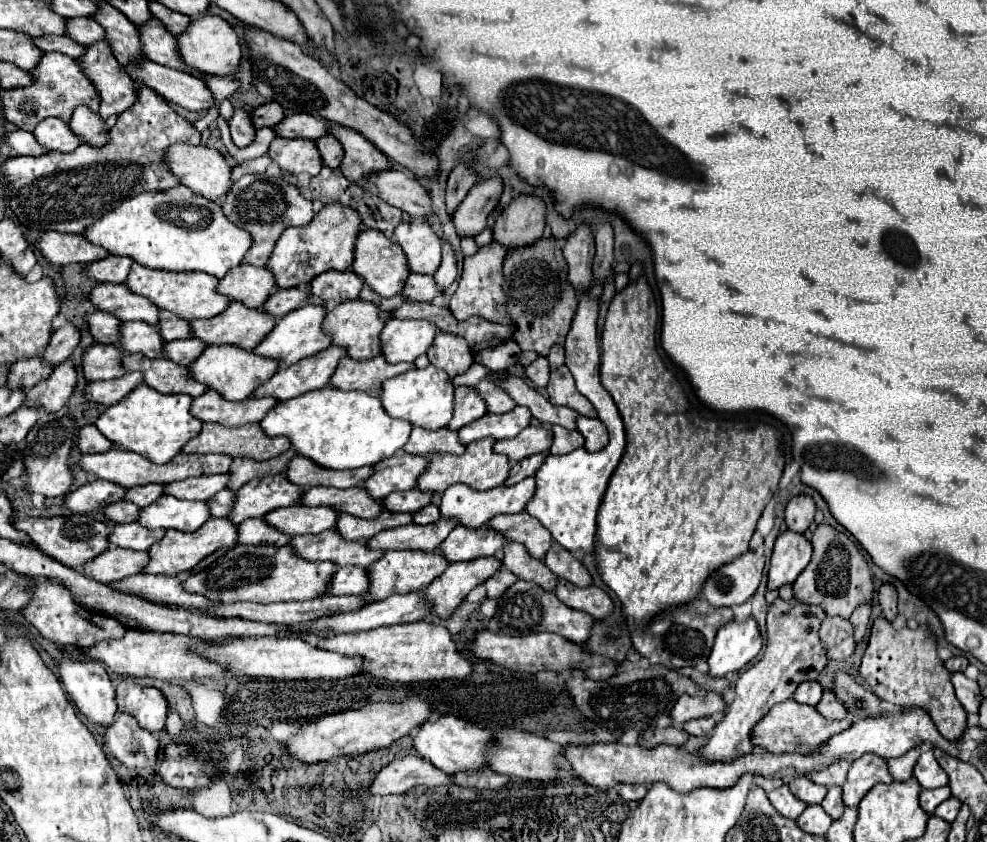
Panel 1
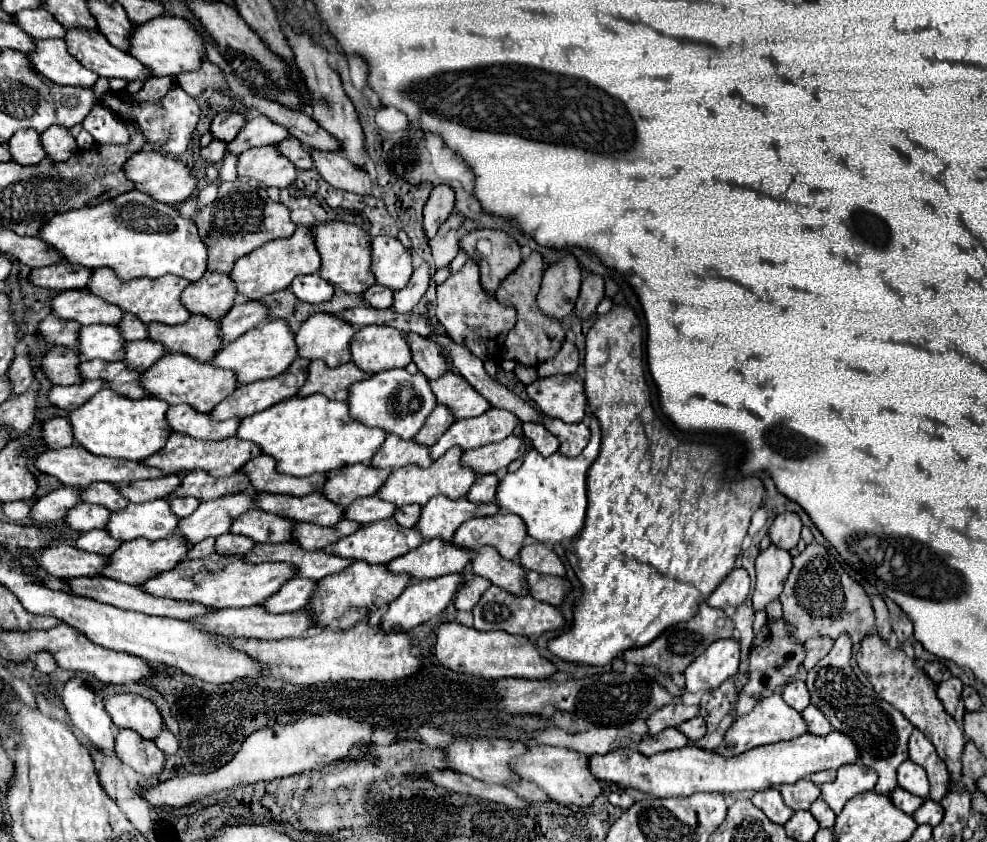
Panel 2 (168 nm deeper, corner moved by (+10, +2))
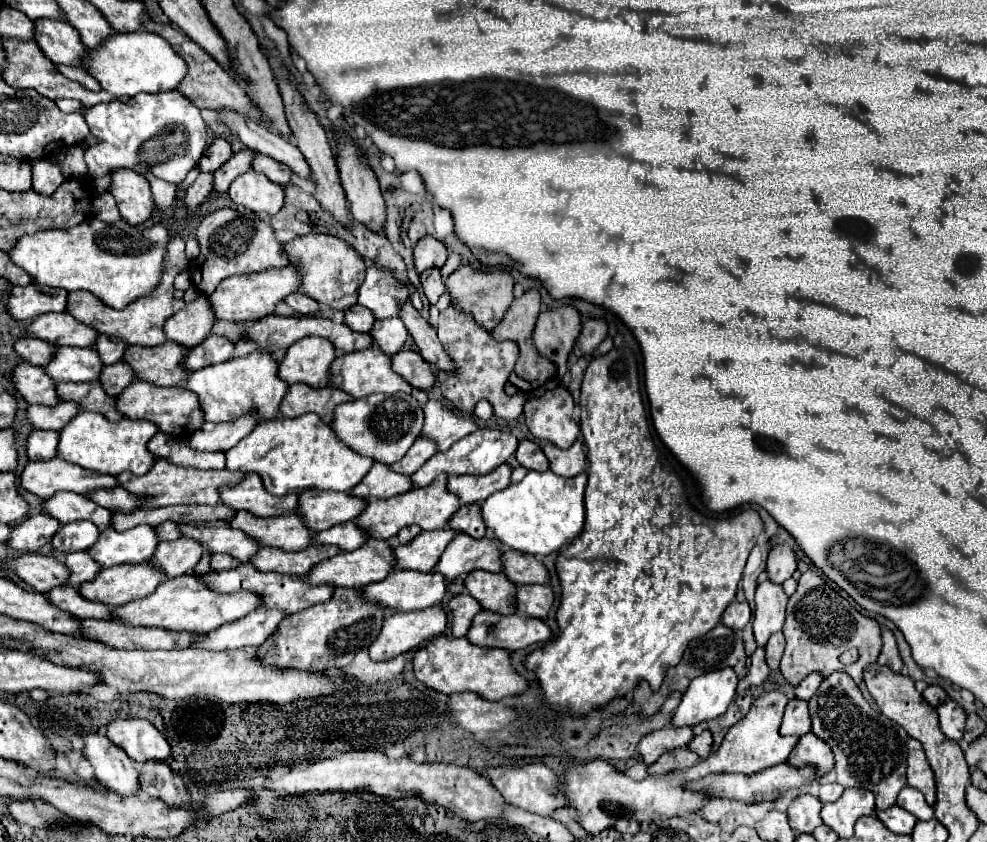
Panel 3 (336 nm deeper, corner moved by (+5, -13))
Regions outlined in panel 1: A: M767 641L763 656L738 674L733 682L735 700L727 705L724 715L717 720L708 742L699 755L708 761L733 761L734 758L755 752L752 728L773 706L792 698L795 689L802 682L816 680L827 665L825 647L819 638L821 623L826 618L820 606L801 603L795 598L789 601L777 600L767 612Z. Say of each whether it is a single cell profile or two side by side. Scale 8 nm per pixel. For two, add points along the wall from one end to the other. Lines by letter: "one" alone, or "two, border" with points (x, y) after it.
A: one

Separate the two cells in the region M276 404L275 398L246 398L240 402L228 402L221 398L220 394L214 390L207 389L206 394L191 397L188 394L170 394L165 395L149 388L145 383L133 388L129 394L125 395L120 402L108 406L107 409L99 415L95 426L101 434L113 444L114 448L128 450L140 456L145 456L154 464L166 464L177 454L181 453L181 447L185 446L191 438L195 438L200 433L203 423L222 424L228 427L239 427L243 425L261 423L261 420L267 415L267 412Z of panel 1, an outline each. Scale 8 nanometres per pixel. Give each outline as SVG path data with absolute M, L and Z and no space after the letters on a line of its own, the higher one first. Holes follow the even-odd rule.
M145 383L133 388L120 402L108 406L95 426L114 448L145 456L154 464L166 464L200 433L203 423L189 413L193 397L188 394L165 395Z
M207 389L206 394L193 397L189 413L194 415L201 423L222 424L228 427L239 427L243 425L261 423L267 412L276 404L275 398L246 398L240 402L228 402L221 398L220 394L214 390Z

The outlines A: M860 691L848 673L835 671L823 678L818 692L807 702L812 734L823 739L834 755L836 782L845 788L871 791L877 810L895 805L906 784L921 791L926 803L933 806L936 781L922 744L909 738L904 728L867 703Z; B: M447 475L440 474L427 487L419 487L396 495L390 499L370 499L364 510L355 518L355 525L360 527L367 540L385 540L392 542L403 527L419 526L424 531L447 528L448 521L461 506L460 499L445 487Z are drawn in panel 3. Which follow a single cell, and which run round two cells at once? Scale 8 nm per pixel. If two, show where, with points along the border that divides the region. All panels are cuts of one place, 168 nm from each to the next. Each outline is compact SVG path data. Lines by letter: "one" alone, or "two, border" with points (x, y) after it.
A: two, border (908, 737), (904, 744), (906, 748), (905, 778), (907, 783)
B: one

